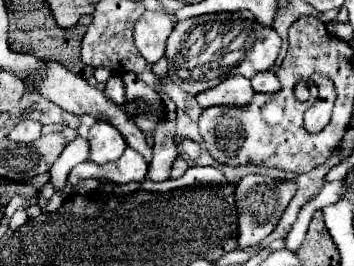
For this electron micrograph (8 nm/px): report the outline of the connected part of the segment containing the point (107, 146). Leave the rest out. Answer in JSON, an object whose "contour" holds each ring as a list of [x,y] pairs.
{"contour":[[[96,122],[90,128],[88,142],[90,142],[90,160],[96,164],[112,162],[120,158],[122,152],[126,150],[126,142],[122,134],[108,122]]]}

